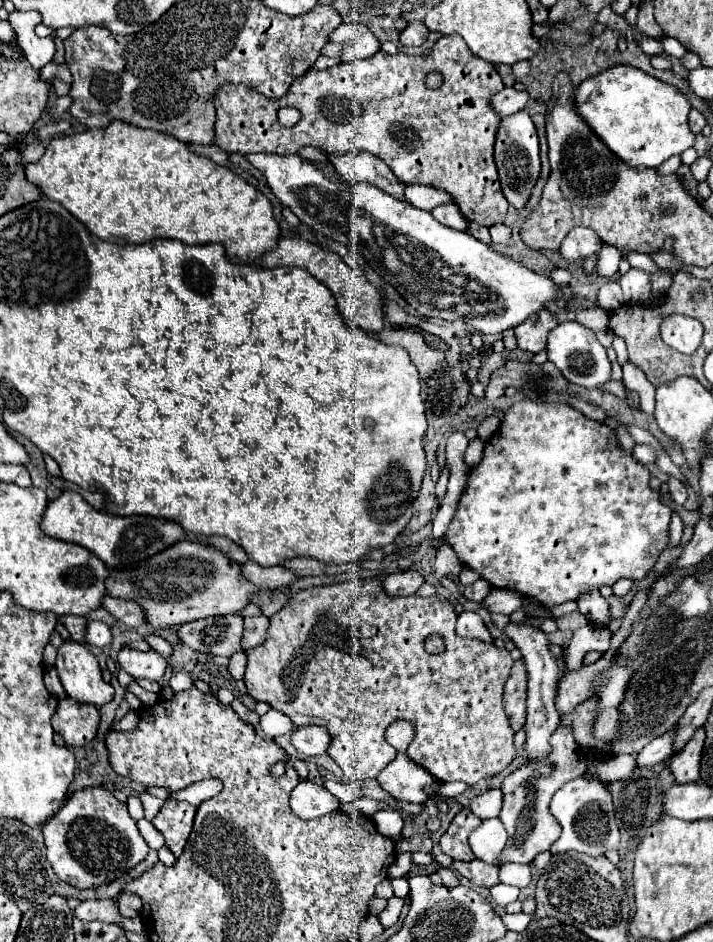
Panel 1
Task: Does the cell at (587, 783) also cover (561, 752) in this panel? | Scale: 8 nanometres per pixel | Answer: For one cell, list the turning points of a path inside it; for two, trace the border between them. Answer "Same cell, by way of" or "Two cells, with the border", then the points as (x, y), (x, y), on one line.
Two cells, with the border (561, 831), (562, 827), (550, 812), (550, 802), (553, 795), (564, 784), (575, 780), (578, 776), (582, 776), (582, 774), (587, 772), (584, 752)

